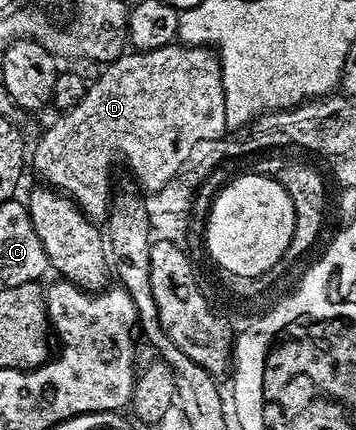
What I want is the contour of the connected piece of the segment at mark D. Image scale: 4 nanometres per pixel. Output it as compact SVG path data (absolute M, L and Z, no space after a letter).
M174 44L172 46L164 46L163 48L155 48L154 50L142 50L140 52L126 52L121 57L108 63L104 67L105 70L97 79L88 83L83 100L79 100L79 104L75 104L75 108L58 113L57 119L46 128L41 134L41 139L37 142L37 147L31 150L31 166L34 166L50 187L56 191L64 192L72 198L86 217L92 220L104 219L109 213L111 205L111 191L113 186L113 161L116 160L117 154L122 154L129 161L129 166L133 169L135 177L141 181L140 189L145 192L154 190L162 190L167 183L174 181L178 177L177 174L189 162L189 157L193 154L193 149L200 147L206 142L212 142L214 139L220 138L226 133L225 124L225 93L223 92L223 76L221 75L221 59L217 57L212 49L203 46L186 46L184 44Z

